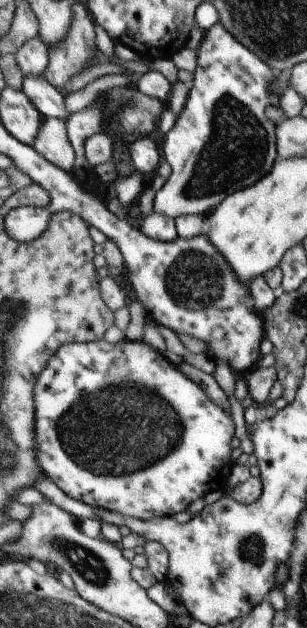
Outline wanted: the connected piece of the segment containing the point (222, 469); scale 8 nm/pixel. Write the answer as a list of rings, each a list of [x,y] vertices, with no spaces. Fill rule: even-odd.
[[[104,339],[64,344],[47,363],[40,381],[36,383],[34,401],[36,401],[35,410],[38,411],[35,422],[36,445],[38,445],[38,461],[42,467],[42,474],[50,481],[54,481],[68,497],[90,505],[90,507],[102,507],[102,509],[142,521],[156,520],[172,517],[174,513],[185,511],[190,503],[194,503],[196,499],[202,499],[207,493],[212,491],[225,493],[229,487],[233,469],[232,453],[234,453],[234,449],[232,449],[232,439],[234,439],[232,415],[212,399],[207,389],[192,381],[192,378],[189,378],[183,370],[177,368],[171,362],[168,354],[154,349],[144,340],[125,339],[113,344]]]

